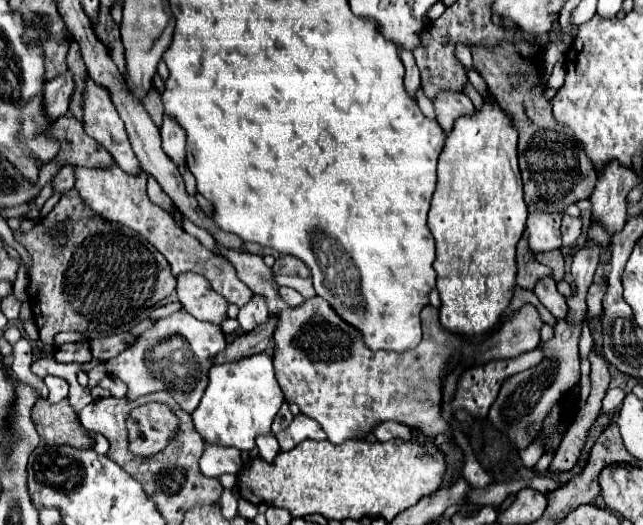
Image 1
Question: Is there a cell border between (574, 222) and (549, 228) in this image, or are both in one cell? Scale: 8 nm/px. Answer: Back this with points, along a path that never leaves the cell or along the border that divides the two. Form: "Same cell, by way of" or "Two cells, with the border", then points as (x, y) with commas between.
Two cells, with the border (563, 215), (562, 223), (560, 226), (563, 249)

